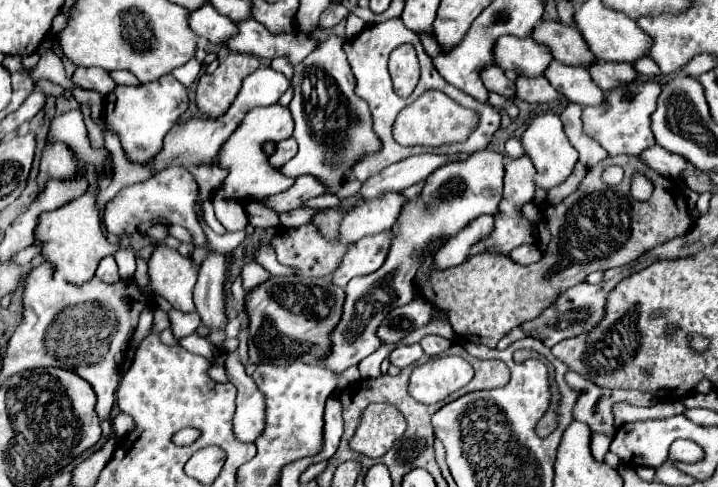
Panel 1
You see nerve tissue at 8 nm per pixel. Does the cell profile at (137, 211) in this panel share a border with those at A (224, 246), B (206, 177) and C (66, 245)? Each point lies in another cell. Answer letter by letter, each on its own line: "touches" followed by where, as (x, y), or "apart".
A: touches (202, 230)
B: touches (194, 179)
C: touches (100, 219)

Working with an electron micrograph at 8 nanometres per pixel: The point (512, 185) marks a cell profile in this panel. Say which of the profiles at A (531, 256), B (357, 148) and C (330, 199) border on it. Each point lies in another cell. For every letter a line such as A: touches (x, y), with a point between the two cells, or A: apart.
A: touches (520, 245)
B: apart
C: apart

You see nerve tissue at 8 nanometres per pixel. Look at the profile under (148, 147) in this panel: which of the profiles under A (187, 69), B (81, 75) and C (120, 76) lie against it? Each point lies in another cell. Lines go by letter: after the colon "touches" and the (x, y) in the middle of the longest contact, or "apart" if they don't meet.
A: touches (178, 81)
B: touches (112, 90)
C: touches (130, 85)

